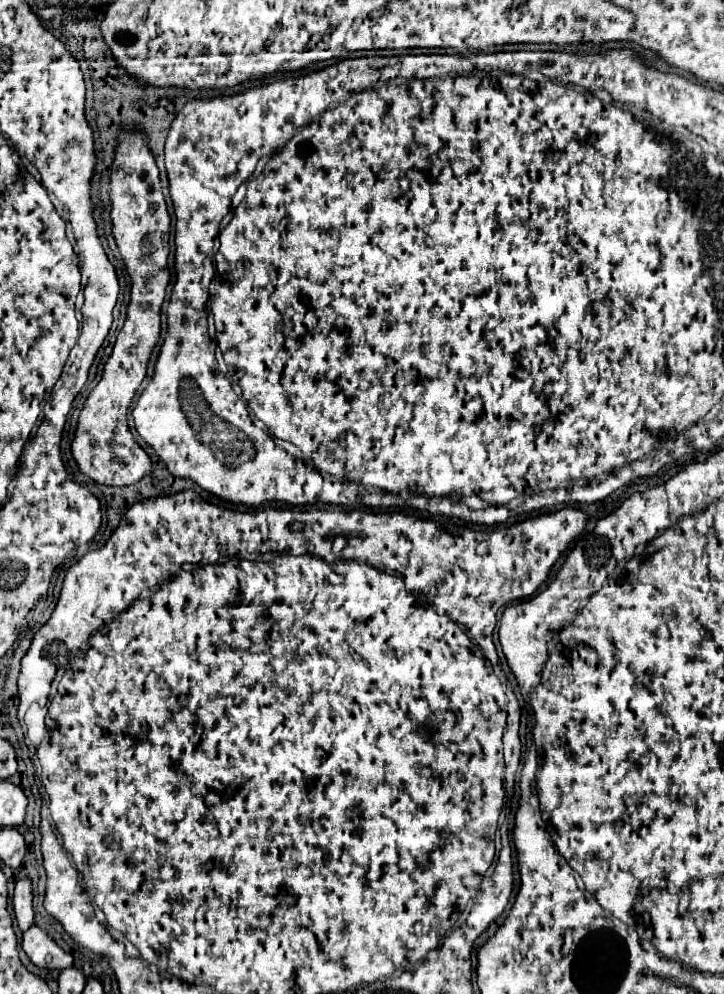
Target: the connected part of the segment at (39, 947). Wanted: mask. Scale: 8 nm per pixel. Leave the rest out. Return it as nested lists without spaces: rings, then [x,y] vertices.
[[[31,926],[27,932],[23,932],[23,942],[21,942],[25,954],[29,960],[39,966],[39,968],[49,968],[49,970],[63,970],[73,964],[73,956],[61,950],[41,928]]]

